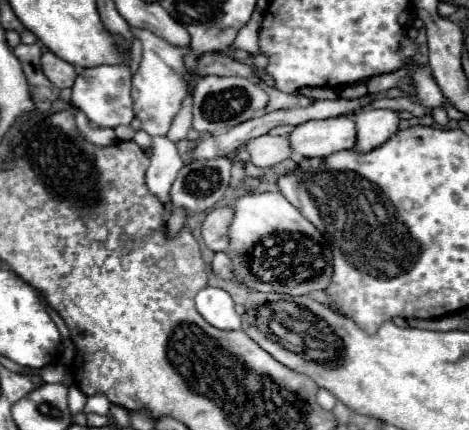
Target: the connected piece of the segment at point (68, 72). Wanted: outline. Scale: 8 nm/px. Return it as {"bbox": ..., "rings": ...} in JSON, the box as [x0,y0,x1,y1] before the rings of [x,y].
{"bbox":[41,52,75,88],"rings":[[[45,52],[41,56],[41,68],[43,68],[43,74],[57,86],[57,88],[71,88],[73,82],[75,82],[75,68],[61,60],[59,56],[55,56],[53,52]]]}

